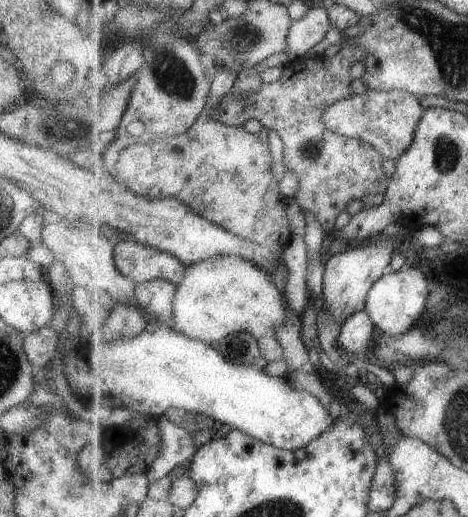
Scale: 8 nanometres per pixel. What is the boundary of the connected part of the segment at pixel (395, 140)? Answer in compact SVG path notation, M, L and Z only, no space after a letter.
M369 88L364 94L353 94L347 99L332 104L324 112L324 121L329 127L329 130L340 135L364 140L377 148L386 159L398 161L411 144L413 144L421 115L425 111L426 108L421 106L419 97L413 96L411 93L405 91L380 91Z

